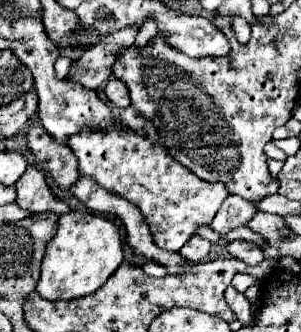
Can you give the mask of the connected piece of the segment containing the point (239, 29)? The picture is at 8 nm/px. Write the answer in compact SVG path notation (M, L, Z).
M235 16L233 18L231 28L240 44L246 45L249 42L251 37L251 29L250 25L244 18Z

